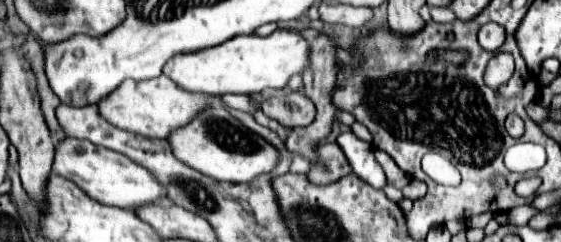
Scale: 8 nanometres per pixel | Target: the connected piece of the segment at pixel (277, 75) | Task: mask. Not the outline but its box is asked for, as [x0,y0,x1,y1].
[163,29,311,95]

